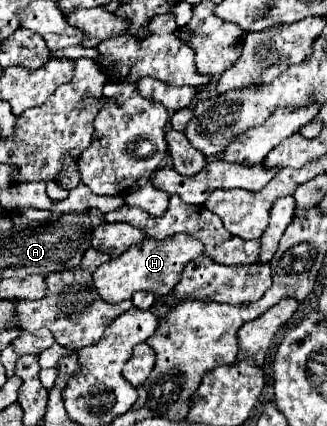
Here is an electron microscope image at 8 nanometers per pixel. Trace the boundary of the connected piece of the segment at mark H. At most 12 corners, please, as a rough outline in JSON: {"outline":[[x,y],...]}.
{"outline":[[188,234],[102,264],[92,284],[110,304],[140,290],[166,296],[204,252]]}

